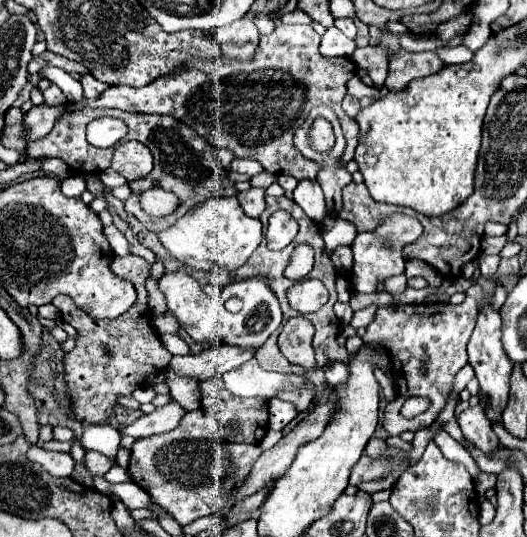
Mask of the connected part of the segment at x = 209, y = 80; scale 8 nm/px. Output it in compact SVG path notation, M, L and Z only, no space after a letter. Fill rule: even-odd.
M279 24L269 36L261 36L257 54L251 62L235 62L235 60L191 60L185 66L177 68L175 72L161 76L153 80L151 84L143 88L131 88L131 86L109 86L101 96L97 98L83 98L79 102L65 102L59 106L33 106L25 114L25 128L27 128L27 142L39 140L45 134L51 132L53 124L65 114L65 112L77 112L83 108L117 108L125 112L139 112L139 114L167 114L173 116L179 122L185 122L191 126L201 138L205 138L209 144L217 148L227 148L231 150L237 158L251 158L261 162L261 166L271 172L271 174L289 174L295 176L297 180L315 180L317 176L317 166L315 162L309 162L307 158L301 158L297 150L293 150L293 130L301 126L313 106L325 104L329 106L343 128L343 136L347 140L347 148L343 154L343 162L351 162L357 142L359 142L359 130L357 122L349 118L343 108L341 100L347 94L347 80L355 76L357 68L349 58L325 58L319 54L319 42L321 36L311 28L311 26L289 26L289 24Z

